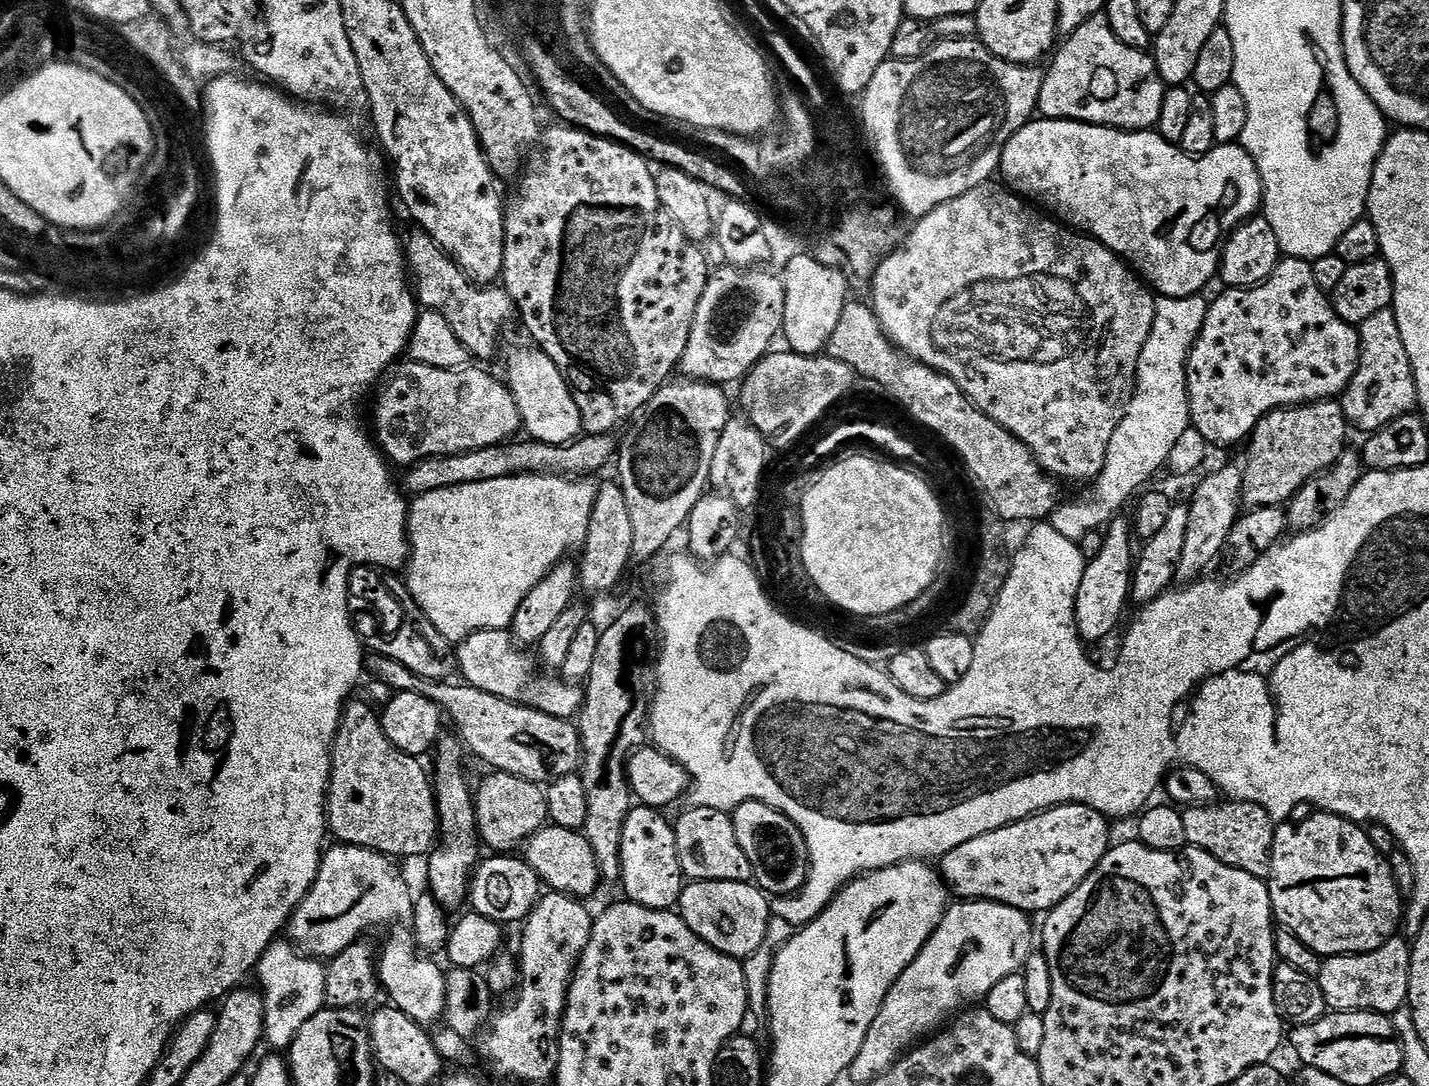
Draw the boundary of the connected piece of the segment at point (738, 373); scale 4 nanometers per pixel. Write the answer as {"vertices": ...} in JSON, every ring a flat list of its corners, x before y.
{"vertices":[[721,266,716,272,713,271,708,277,708,285,702,294,702,302,698,302,698,310,694,314,694,326,690,330,690,342,686,342,686,354,680,360,679,371,685,377,693,380,702,380,706,384,719,384,721,386,728,385,728,382,737,383,748,375,750,369,761,360,764,355,767,355,771,349,771,342,774,336,778,336,782,328,784,318,784,281,779,275,776,276,772,272,763,272,763,267,735,268,731,266]]}

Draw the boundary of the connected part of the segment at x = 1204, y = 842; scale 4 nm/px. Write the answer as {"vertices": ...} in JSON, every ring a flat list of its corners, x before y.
{"vertices":[[1245,800,1217,802,1204,808,1183,809,1183,814,1186,838,1191,847,1210,853,1226,866,1246,870,1246,874,1254,874,1254,878,1267,881,1272,869,1272,843,1277,825,1262,806]]}

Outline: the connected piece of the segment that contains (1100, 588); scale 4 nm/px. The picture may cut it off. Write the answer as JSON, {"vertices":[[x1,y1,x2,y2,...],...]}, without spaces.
{"vertices":[[1117,518,1108,525,1103,533,1104,541,1102,550,1087,561,1088,565,1083,565,1080,572,1080,580,1076,584,1076,632,1085,645,1091,646,1099,640,1104,640,1120,624,1120,619,1124,616,1124,607,1129,607,1130,597,1132,595,1132,570,1134,567,1134,548,1132,552,1132,540,1134,528,1131,523,1128,524,1124,518]]}

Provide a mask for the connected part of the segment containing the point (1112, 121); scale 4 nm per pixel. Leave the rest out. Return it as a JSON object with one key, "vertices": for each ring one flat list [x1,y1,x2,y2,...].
{"vertices":[[1103,14,1082,22,1063,43,1044,74,1038,103,1043,119,1077,120,1103,128,1119,128,1121,132,1155,129,1166,85,1148,52,1122,46]]}

